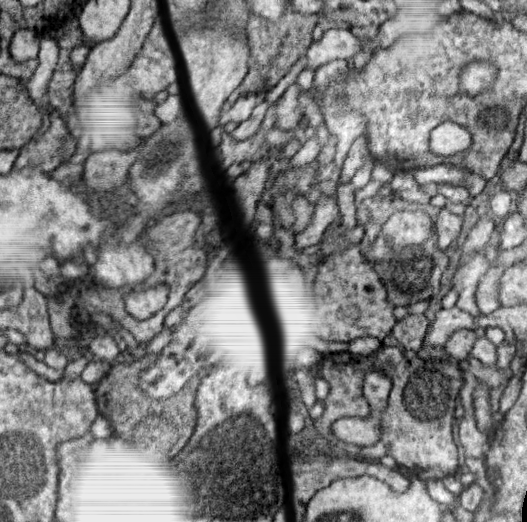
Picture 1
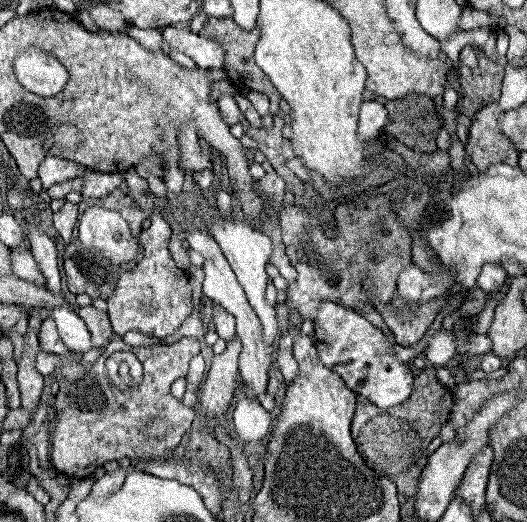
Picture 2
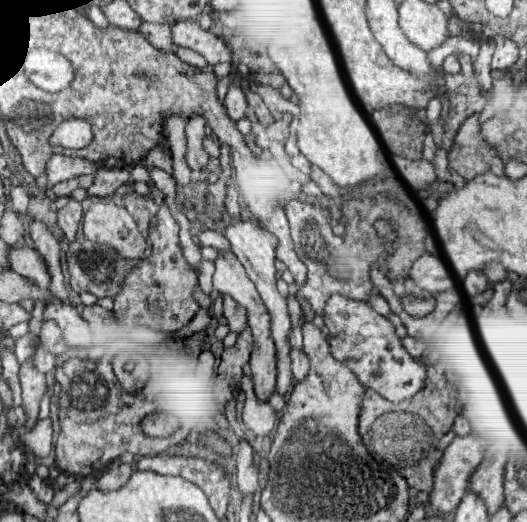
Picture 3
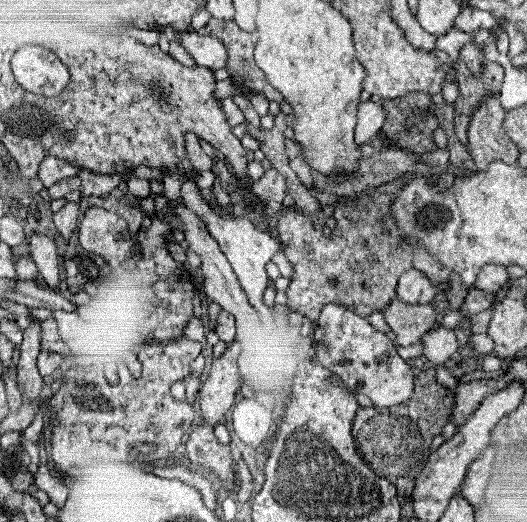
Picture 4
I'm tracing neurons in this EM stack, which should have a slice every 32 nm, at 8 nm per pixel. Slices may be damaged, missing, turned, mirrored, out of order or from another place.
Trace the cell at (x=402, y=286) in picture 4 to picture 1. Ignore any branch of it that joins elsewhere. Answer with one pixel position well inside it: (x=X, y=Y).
(x=122, y=265)

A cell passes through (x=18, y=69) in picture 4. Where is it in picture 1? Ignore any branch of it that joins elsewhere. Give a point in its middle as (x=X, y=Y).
(x=475, y=77)

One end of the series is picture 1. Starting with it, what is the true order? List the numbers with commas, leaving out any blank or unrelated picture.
1, 3, 2, 4

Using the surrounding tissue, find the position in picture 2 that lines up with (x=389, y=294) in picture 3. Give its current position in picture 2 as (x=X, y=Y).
(x=377, y=300)

